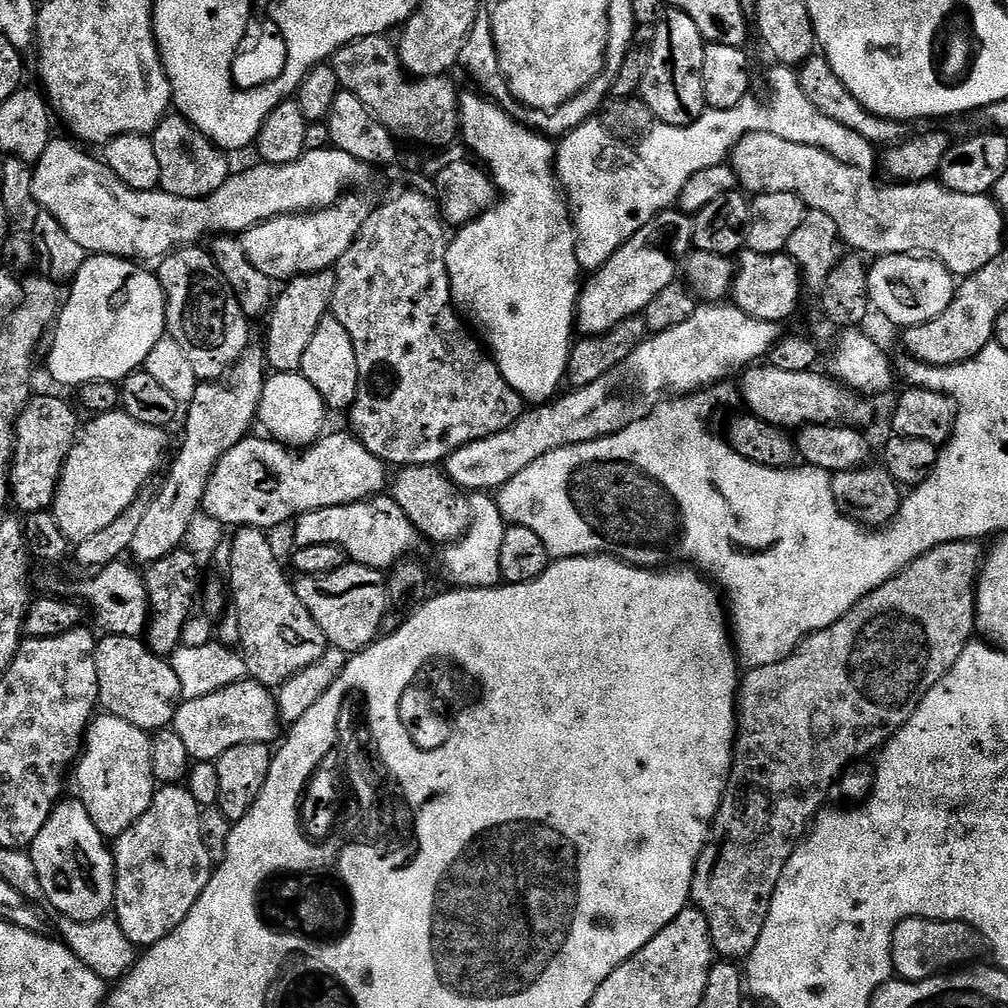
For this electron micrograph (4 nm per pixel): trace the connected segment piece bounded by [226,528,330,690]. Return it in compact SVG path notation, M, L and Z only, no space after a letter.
M237 528L232 544L227 545L228 559L228 584L232 587L232 604L240 615L240 644L239 651L242 653L248 676L257 680L265 688L272 690L284 684L290 677L306 670L308 666L318 662L330 647L328 639L322 634L318 622L310 618L310 610L298 602L298 594L293 581L288 580L272 544L268 541L269 533L263 528Z

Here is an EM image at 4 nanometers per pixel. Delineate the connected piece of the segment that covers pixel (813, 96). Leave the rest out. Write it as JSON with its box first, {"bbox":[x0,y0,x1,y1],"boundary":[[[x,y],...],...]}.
{"bbox":[798,54,910,146],"boundary":[[[813,54],[799,65],[798,79],[802,94],[826,116],[832,118],[834,122],[838,122],[838,126],[844,126],[846,130],[852,130],[854,134],[860,134],[866,142],[873,146],[891,146],[900,144],[908,139],[910,135],[909,125],[899,120],[888,120],[884,116],[875,116],[870,110],[866,110],[854,98],[854,94],[850,94],[850,90],[846,90],[846,86],[834,74],[834,70],[824,59],[823,55]]]}

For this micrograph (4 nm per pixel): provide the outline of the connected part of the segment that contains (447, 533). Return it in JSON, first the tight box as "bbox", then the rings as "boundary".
{"bbox":[390,464,472,546],"boundary":[[[410,464],[401,467],[397,472],[400,473],[397,476],[395,473],[390,480],[392,500],[398,502],[398,506],[402,506],[402,514],[410,518],[410,522],[419,530],[425,541],[433,540],[434,543],[440,544],[439,546],[447,546],[456,543],[468,533],[472,521],[468,496],[439,467],[430,464]]]}

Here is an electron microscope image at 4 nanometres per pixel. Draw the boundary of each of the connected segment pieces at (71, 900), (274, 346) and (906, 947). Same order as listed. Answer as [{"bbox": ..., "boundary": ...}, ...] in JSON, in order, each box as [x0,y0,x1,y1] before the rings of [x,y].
[{"bbox":[30,799,116,922],"boundary":[[[79,799],[66,800],[52,809],[46,826],[38,830],[38,838],[30,845],[35,883],[63,919],[94,922],[107,917],[112,908],[116,889],[112,854],[109,845],[104,845],[106,837],[94,826]]]},{"bbox":[262,270,336,373],"boundary":[[[332,270],[295,276],[285,283],[284,289],[275,297],[276,305],[268,320],[268,341],[262,344],[267,367],[273,373],[300,372],[302,357],[310,346],[310,338],[314,338],[314,330],[318,330],[318,322],[329,315],[335,289],[336,273]]]},{"bbox":[891,919,985,980],"boundary":[[[906,919],[898,924],[891,938],[893,971],[899,979],[928,980],[931,976],[978,957],[985,946],[983,936],[966,923],[957,920]]]}]

